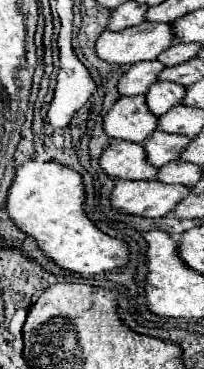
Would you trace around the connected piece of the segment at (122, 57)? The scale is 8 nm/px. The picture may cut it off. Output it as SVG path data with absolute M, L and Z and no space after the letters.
M142 22L120 32L102 32L96 42L96 54L106 62L126 66L142 60L156 60L174 42L172 24Z

